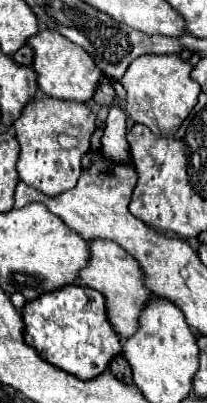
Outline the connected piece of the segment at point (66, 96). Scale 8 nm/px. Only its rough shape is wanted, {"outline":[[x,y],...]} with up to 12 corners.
{"outline":[[55,31],[29,39],[39,89],[89,103],[101,71]]}

